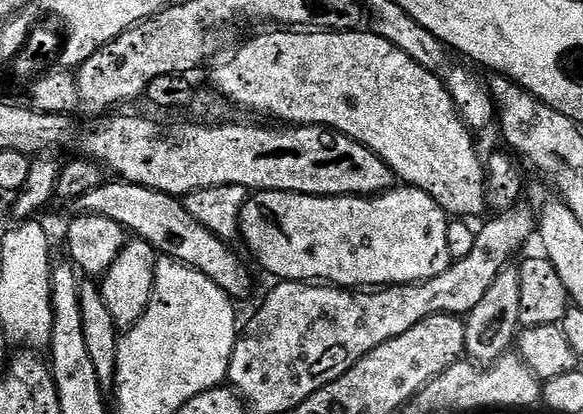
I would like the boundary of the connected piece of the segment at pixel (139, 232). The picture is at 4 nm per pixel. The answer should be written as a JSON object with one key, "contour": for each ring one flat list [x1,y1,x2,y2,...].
{"contour":[[120,178,110,181,110,184,109,181,103,182,95,190,83,194,83,198,72,201,74,213,77,216,98,216,119,222,126,233,146,240,161,256,183,262,199,270,199,274,207,274,207,278,211,278,211,282,215,282,215,286,222,288,230,298,248,294,249,272,244,262,229,249,230,245,226,241,203,226,202,222,196,221,178,197]]}

